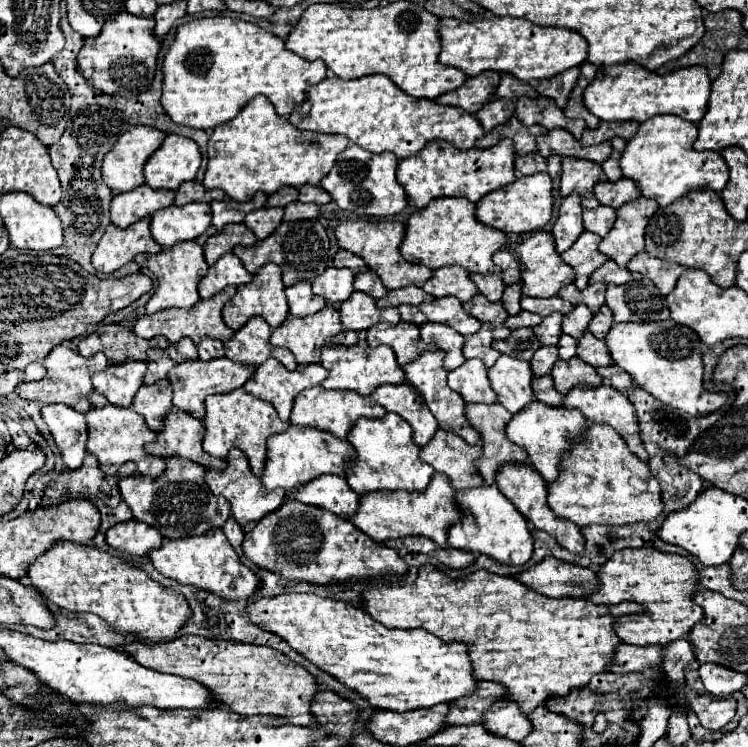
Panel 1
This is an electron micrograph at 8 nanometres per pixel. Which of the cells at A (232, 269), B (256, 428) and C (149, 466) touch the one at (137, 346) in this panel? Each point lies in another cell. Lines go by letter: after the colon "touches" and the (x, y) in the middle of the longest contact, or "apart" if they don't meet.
A: apart
B: apart
C: apart

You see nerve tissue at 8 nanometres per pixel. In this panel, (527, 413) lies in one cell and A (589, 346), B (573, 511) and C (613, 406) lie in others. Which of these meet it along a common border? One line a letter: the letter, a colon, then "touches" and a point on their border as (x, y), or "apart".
A: apart
B: touches (566, 452)
C: touches (576, 409)

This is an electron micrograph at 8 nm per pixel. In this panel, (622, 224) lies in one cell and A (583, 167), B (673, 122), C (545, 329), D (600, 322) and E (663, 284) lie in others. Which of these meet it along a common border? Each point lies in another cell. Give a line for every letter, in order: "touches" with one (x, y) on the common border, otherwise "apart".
A: apart
B: touches (651, 198)
C: apart
D: apart
E: touches (634, 255)

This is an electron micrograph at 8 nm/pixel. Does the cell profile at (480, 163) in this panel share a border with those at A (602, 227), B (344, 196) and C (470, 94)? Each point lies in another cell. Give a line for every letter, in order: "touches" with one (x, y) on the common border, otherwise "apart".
A: apart
B: touches (400, 183)
C: apart

